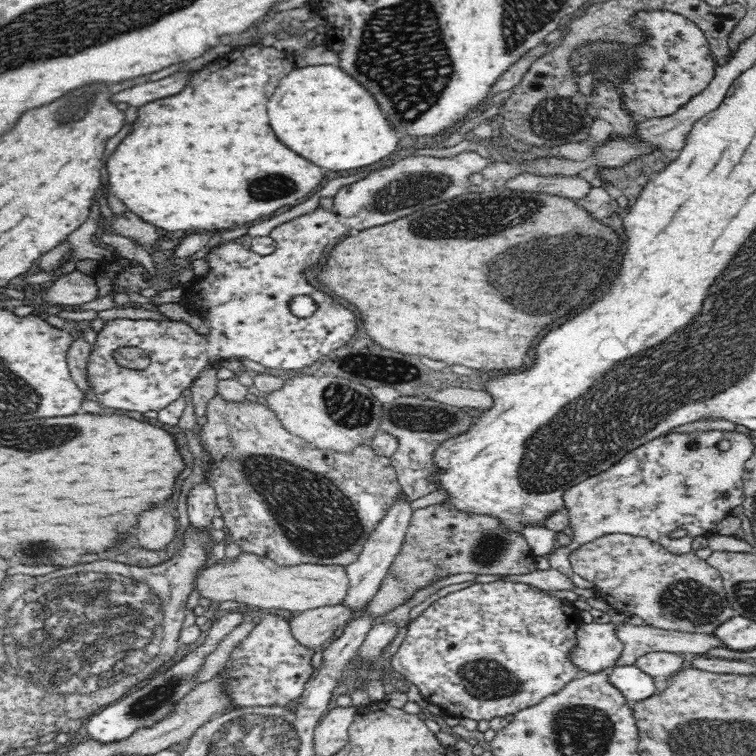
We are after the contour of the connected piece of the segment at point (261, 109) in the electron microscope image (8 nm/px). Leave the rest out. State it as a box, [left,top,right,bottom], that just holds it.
[108,44,325,232]

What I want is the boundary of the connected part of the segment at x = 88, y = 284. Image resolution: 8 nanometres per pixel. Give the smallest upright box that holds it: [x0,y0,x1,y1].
[38,270,98,306]

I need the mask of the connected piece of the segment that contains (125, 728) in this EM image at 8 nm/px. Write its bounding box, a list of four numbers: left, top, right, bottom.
[85,610,251,743]

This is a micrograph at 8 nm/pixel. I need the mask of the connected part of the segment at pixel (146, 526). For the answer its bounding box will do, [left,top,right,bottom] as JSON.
[136,506,176,553]

